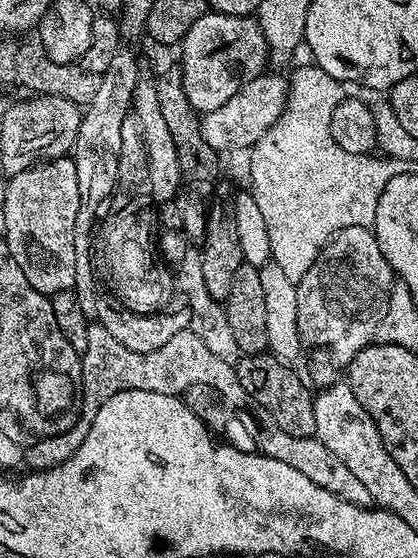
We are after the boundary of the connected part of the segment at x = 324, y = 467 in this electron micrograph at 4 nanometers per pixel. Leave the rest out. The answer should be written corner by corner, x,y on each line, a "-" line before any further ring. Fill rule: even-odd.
97,322
88,323
88,346
80,353
82,361
82,382
80,385
80,407
74,417
74,423
70,425
67,432
61,432
55,436
44,438
40,442
29,445
24,452
24,464
27,469
41,470
44,468
54,468
62,464
88,438
88,430
96,418
96,410
112,394
120,394
124,390
152,390
152,394
168,394
176,396
184,394
189,390
191,384
203,384
214,389
229,407
235,410
250,407
250,412
258,420
263,420
266,424
257,425
254,437
258,443
258,452
268,458
276,458
280,462
288,462
295,470
300,470
304,478
312,478
316,486
324,486
332,494
344,498
344,502
352,502
358,508
369,508
374,504
372,494
368,494
364,482
328,450
328,446
321,444
314,436
296,438
280,426
270,420
268,410
264,406
252,403
250,396
246,393
246,387
238,379
235,365
224,362
224,358
216,358
200,338
189,330
173,336
165,346
160,346
160,350
152,350
148,354
140,354
136,350
128,350
128,346
120,346
108,330

